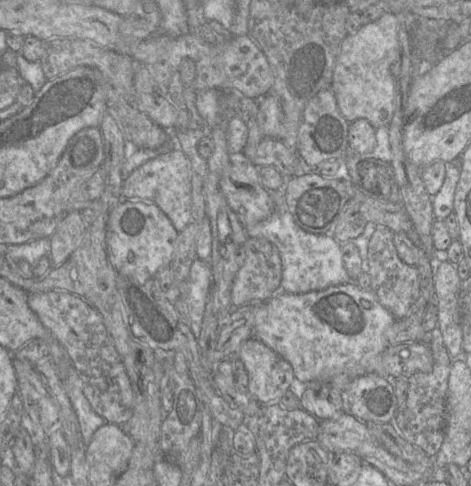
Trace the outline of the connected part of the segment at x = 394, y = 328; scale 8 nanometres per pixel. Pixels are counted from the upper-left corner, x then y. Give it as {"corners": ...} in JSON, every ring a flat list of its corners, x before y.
{"corners":[[420,295,410,309,408,315,394,323,386,330,386,339,389,345,418,342,429,343,429,334,422,326,422,320,427,308,427,301]]}

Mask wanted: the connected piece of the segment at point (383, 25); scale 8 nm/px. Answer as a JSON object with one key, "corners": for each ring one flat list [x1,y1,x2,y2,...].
{"corners":[[385,12,376,21,362,25,355,34,347,34,336,59,331,89,342,116,352,123,366,119,375,128,388,127,394,115,396,79,393,65,398,59,399,19]]}

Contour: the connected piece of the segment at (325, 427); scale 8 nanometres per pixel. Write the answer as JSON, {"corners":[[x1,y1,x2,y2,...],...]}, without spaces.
{"corners":[[347,410,320,421,316,441,330,454,354,452,361,457,372,453,377,444,366,423]]}

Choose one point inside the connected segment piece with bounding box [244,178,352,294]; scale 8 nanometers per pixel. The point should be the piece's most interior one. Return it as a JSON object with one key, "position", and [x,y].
{"position":[310,262]}

